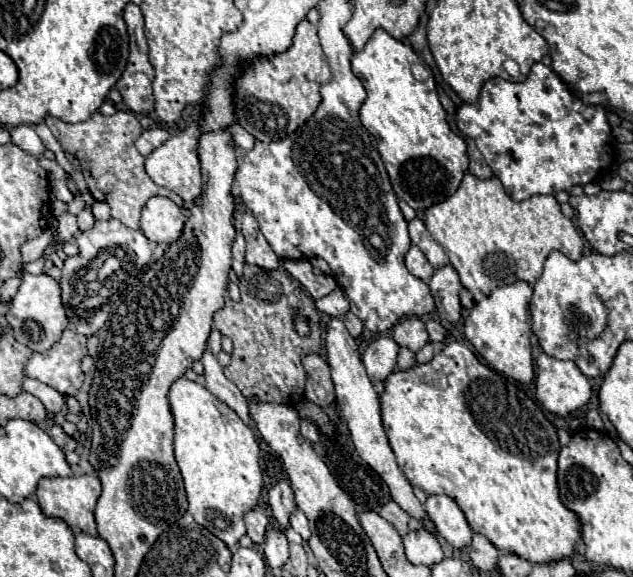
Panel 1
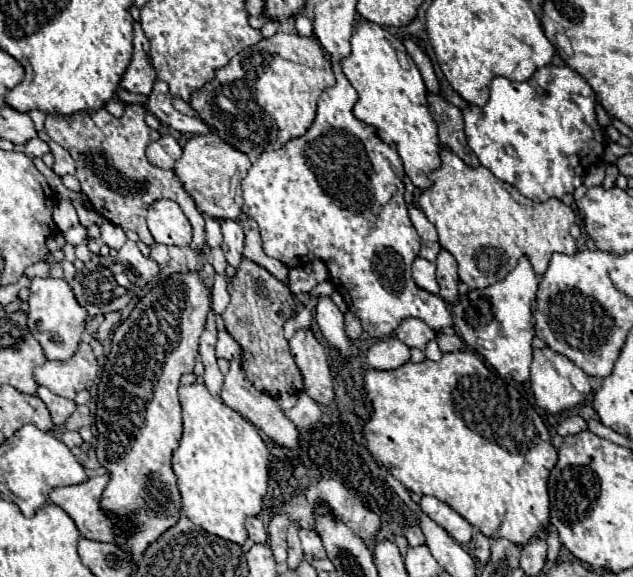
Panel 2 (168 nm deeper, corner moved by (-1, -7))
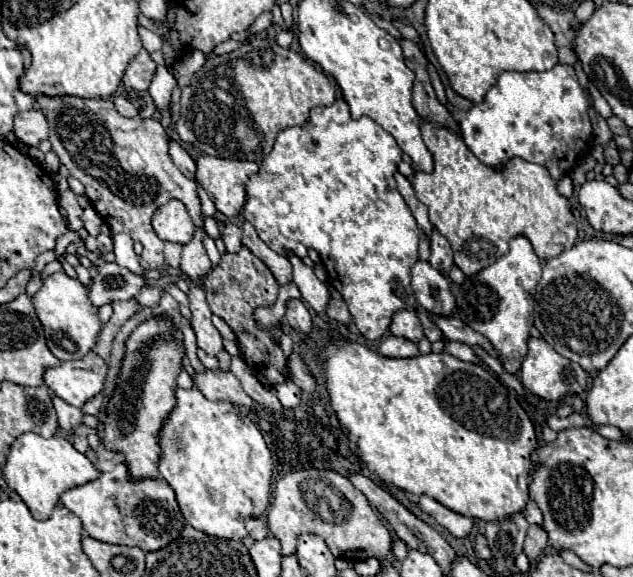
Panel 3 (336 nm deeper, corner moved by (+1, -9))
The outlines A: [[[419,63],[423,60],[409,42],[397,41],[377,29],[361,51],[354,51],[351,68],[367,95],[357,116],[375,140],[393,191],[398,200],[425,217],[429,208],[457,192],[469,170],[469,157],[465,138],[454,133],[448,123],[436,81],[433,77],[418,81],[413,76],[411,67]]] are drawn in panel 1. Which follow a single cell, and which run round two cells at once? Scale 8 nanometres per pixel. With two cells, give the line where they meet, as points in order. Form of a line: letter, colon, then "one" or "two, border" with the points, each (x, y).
A: one

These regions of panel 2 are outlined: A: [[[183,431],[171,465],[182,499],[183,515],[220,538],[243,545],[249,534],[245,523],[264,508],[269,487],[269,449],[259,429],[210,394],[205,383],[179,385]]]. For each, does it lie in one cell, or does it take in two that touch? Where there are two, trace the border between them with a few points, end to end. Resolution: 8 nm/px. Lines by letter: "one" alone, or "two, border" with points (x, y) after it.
A: one

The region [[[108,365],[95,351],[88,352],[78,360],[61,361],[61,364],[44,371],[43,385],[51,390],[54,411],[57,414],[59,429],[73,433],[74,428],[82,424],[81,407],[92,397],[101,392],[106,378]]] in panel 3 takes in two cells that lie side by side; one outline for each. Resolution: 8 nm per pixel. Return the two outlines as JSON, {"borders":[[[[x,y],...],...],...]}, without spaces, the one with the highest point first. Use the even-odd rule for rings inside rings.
{"borders":[[[[93,350],[78,360],[61,361],[60,365],[48,368],[44,371],[43,385],[51,390],[51,395],[81,408],[101,392],[107,369],[106,361]]],[[[51,395],[51,399],[54,411],[57,414],[59,429],[67,433],[73,433],[74,428],[80,426],[83,421],[81,408],[71,406],[67,402],[64,402],[62,398],[58,398],[55,395]]]]}

